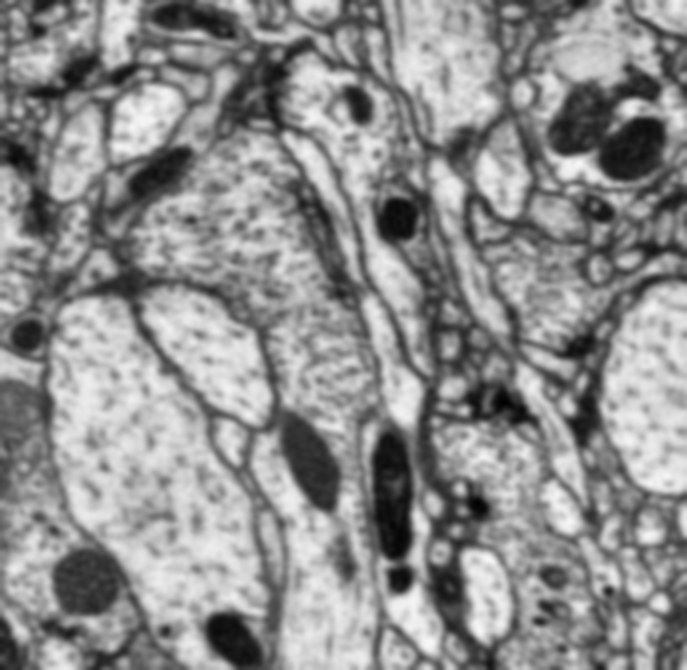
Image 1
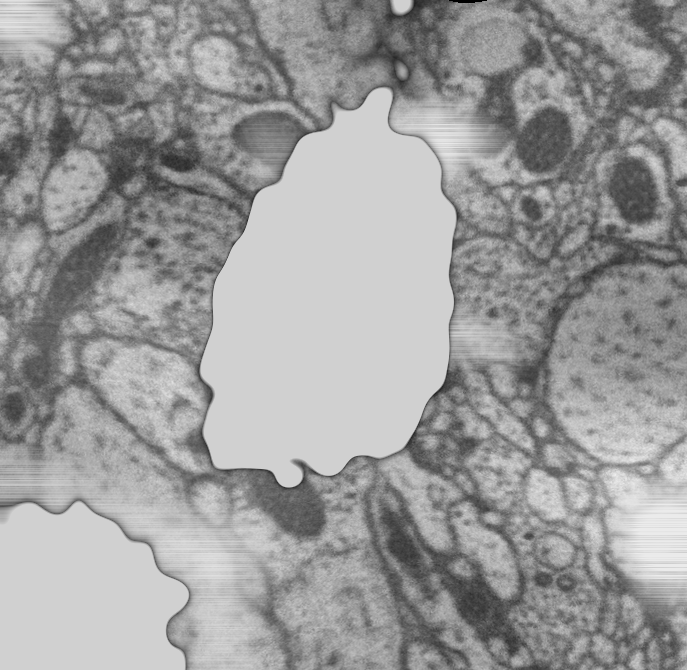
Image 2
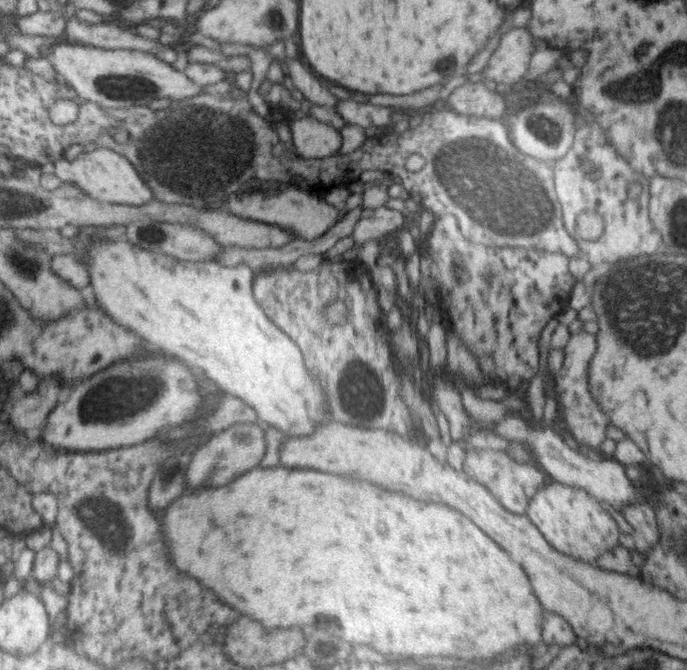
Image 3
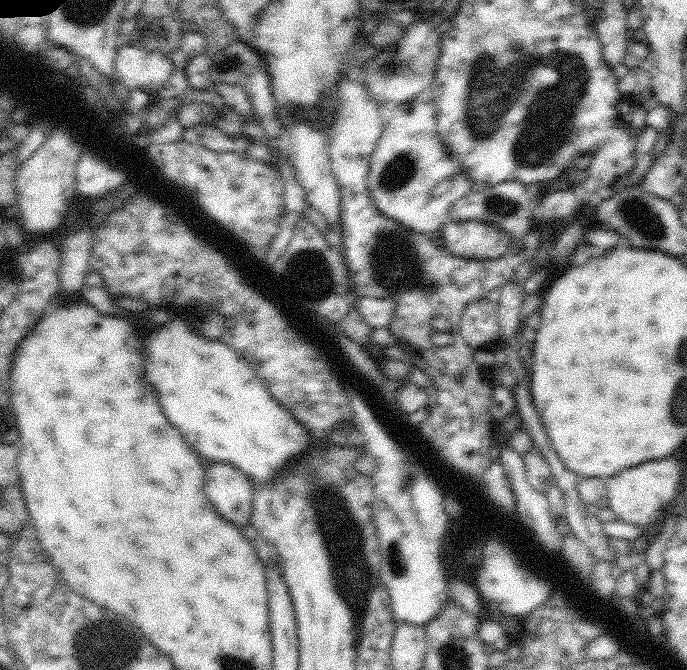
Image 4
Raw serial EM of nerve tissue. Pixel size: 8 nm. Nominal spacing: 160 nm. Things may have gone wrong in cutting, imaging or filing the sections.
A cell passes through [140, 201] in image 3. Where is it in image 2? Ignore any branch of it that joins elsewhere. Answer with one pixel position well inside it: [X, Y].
[487, 548]

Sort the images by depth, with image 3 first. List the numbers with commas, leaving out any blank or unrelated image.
3, 4, 1, 2

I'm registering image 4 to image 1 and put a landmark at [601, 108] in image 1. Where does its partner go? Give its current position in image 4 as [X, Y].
[504, 94]

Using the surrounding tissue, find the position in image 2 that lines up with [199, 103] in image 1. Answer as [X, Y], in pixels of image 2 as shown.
[126, 170]

